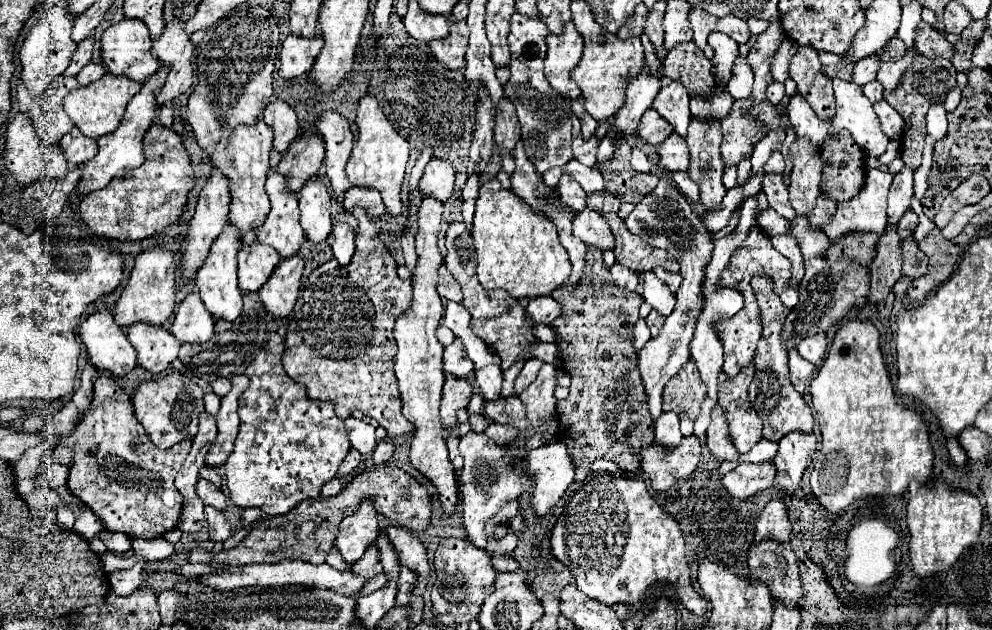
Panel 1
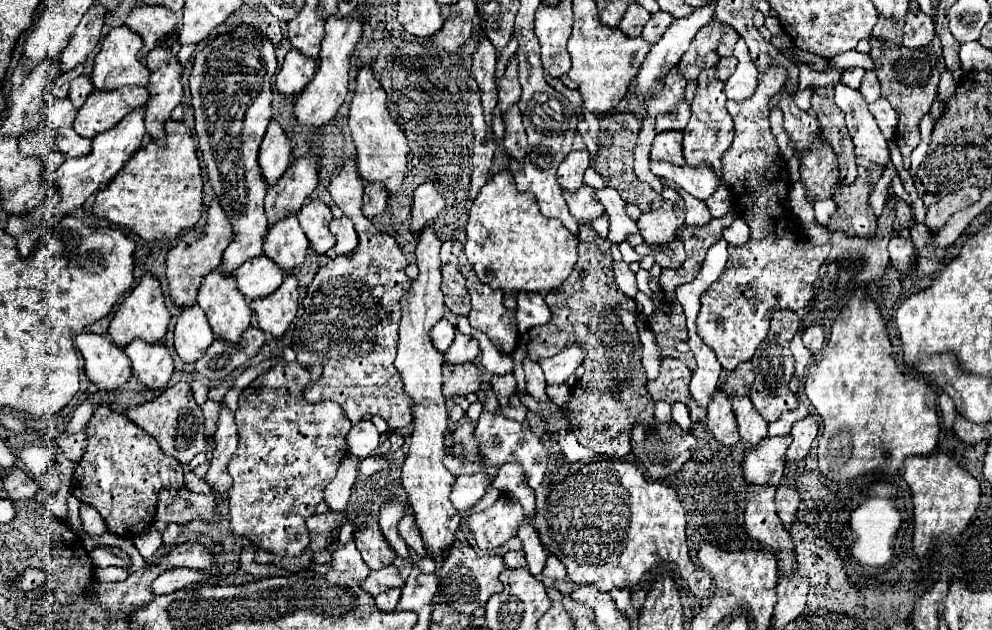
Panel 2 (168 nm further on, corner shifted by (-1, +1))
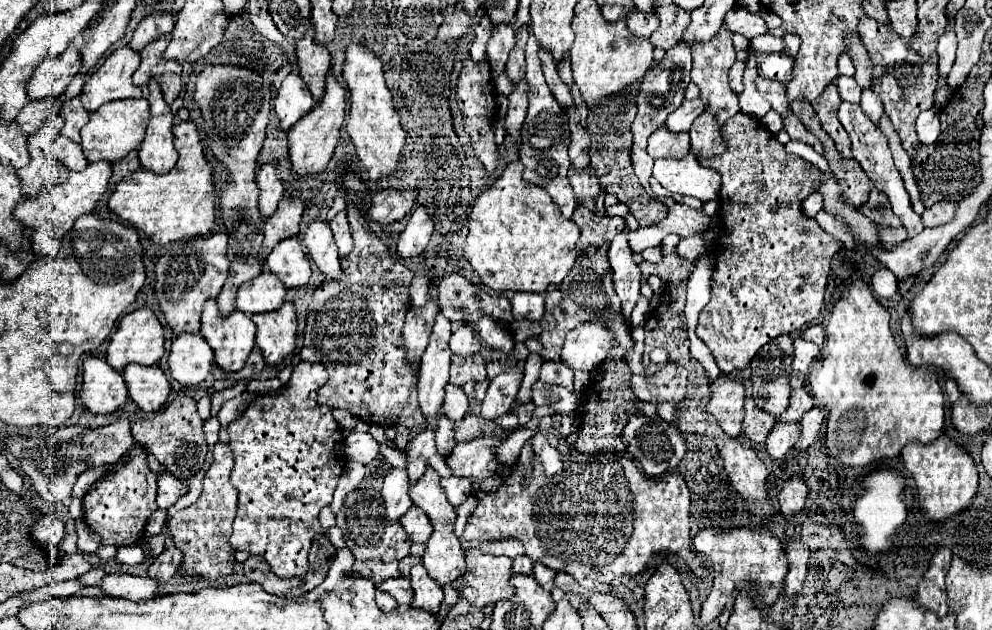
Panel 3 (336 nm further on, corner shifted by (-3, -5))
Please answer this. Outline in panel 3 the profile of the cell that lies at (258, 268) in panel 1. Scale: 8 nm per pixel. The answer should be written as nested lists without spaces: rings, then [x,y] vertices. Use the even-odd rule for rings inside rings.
[[[263,271],[259,277],[243,283],[237,291],[235,307],[247,315],[275,311],[285,301],[285,285],[277,275]]]

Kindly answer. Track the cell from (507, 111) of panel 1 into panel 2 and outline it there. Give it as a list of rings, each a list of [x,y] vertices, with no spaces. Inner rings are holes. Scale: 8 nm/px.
[[[515,53],[515,55],[509,59],[509,63],[507,63],[505,75],[497,81],[499,107],[501,107],[503,113],[505,113],[513,103],[517,103],[519,97],[521,97],[521,85],[519,85],[519,79],[517,79],[517,67],[519,67],[519,61],[517,61],[517,53]]]

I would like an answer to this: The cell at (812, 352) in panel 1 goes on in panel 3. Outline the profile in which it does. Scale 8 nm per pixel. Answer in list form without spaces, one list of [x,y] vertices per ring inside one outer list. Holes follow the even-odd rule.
[[[811,325],[811,327],[807,327],[803,333],[801,333],[801,337],[803,339],[807,339],[807,341],[811,341],[811,343],[815,343],[815,345],[823,345],[823,341],[825,341],[825,335],[823,335],[823,327],[821,325]]]

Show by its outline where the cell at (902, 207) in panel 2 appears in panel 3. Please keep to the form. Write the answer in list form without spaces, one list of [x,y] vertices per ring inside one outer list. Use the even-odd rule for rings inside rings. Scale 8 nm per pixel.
[[[873,189],[867,201],[869,201],[867,205],[859,207],[859,211],[865,217],[869,217],[871,221],[875,221],[879,225],[885,225],[885,227],[901,227],[903,225],[903,223],[899,223],[899,217],[893,215],[893,209],[891,209],[891,203],[889,203],[887,195]]]

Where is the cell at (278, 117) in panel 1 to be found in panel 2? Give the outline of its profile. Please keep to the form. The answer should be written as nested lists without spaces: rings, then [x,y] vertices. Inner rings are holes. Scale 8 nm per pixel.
[[[271,121],[259,149],[259,167],[267,187],[275,185],[283,177],[289,163],[291,163],[289,137],[283,133],[281,125]]]

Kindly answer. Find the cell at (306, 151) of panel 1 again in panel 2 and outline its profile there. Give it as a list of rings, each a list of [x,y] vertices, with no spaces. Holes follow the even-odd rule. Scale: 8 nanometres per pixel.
[[[309,157],[297,159],[277,181],[275,187],[269,187],[265,197],[265,215],[267,223],[273,225],[277,219],[287,217],[289,213],[297,215],[299,209],[307,203],[309,195],[317,187],[317,165],[309,165]]]

